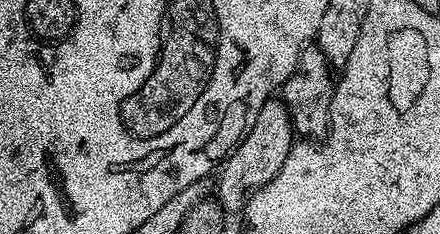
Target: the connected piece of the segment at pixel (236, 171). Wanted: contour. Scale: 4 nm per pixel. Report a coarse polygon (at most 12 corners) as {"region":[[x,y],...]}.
{"region":[[268,98],[218,171],[224,211],[249,200],[285,164],[297,135]]}

